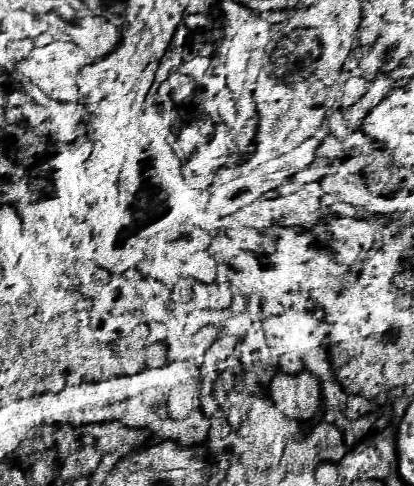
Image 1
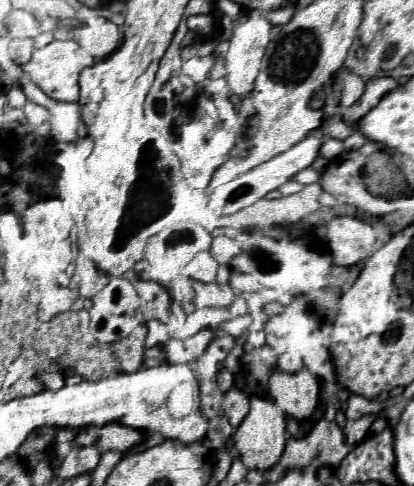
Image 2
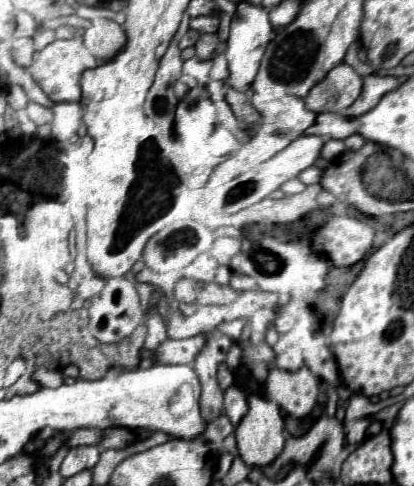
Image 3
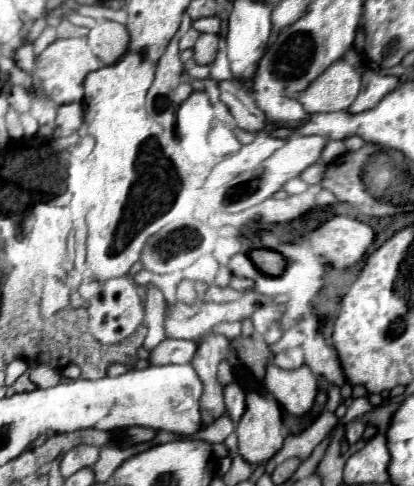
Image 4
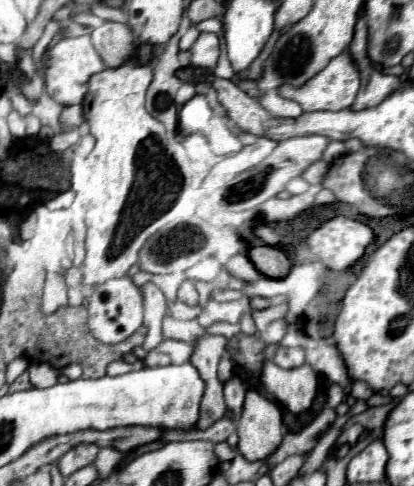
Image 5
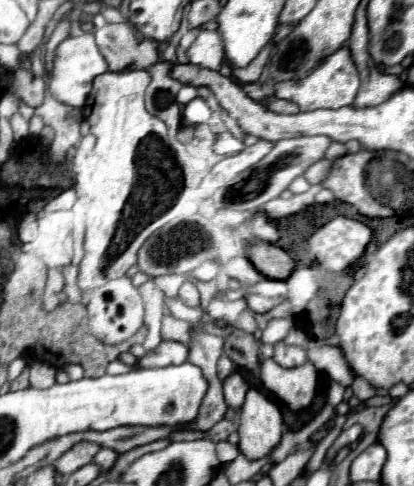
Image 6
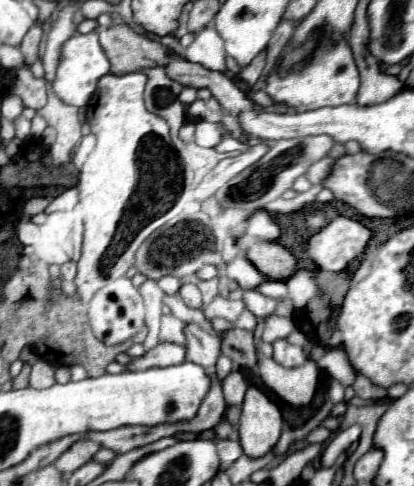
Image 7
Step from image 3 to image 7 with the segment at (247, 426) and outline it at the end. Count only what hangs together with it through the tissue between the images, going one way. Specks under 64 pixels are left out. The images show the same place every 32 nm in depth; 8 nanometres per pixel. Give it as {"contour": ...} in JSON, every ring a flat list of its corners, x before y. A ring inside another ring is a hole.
{"contour":[[250,386,242,404,242,414,238,422,240,446,246,456,262,458,280,440,282,414,278,406,258,388]]}

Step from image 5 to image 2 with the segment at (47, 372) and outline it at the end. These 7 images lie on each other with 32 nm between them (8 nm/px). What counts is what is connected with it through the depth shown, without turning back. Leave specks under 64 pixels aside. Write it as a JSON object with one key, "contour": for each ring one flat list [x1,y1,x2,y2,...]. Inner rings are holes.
{"contour":[[42,374,42,380,44,380,44,388,56,392,56,388,62,388,64,386,64,374]]}

